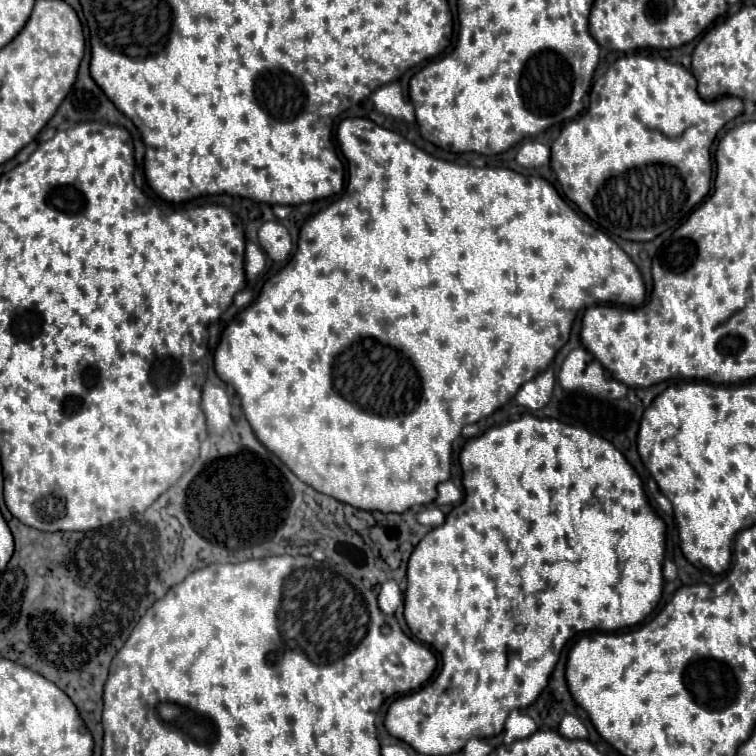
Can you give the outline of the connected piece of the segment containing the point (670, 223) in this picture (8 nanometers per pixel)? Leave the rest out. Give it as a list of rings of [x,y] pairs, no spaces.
[[[639,52],[625,54],[608,67],[605,74],[601,78],[595,80],[593,88],[591,88],[591,102],[587,108],[587,114],[571,120],[559,134],[559,138],[553,142],[551,146],[551,166],[557,174],[557,180],[565,192],[565,196],[575,202],[579,206],[579,210],[583,214],[587,214],[601,232],[605,232],[607,236],[619,236],[625,240],[635,240],[635,242],[647,242],[657,238],[661,232],[665,232],[667,228],[679,226],[683,224],[683,220],[687,220],[687,216],[695,210],[695,206],[709,194],[711,188],[711,146],[713,140],[717,136],[717,132],[733,118],[737,118],[743,112],[743,100],[741,98],[733,98],[733,96],[725,96],[725,98],[717,98],[715,102],[705,102],[699,94],[697,94],[697,84],[695,84],[695,76],[683,68],[681,64],[670,62],[664,58],[651,55],[643,55]]]

